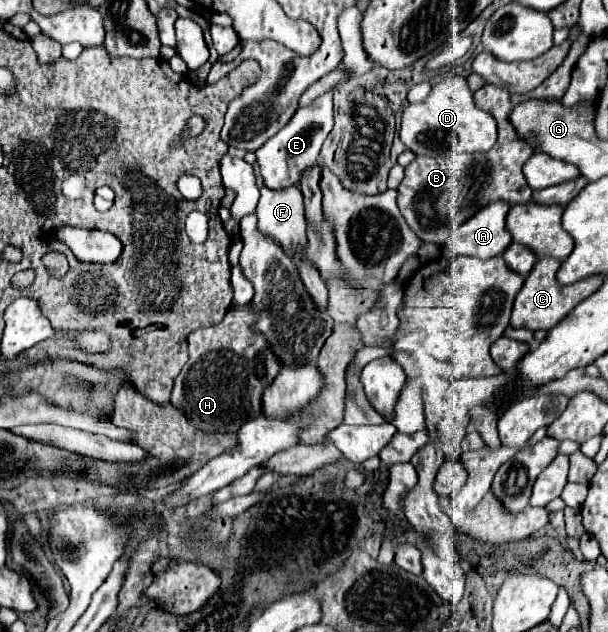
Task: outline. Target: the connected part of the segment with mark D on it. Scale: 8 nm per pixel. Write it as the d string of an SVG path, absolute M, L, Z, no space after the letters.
M459 75L445 77L433 85L429 97L421 103L409 103L401 115L401 141L415 155L437 157L443 153L489 151L497 139L497 125L491 113L473 105L467 81Z

